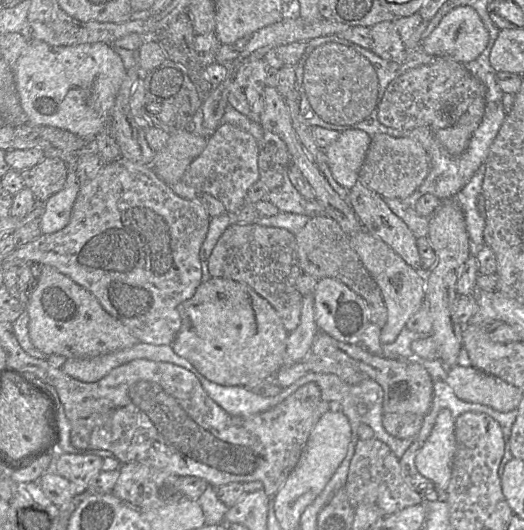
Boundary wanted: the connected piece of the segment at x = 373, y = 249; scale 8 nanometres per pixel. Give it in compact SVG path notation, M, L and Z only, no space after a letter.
M366 230L351 235L350 245L381 289L387 307L387 323L381 330L380 341L381 344L392 343L424 302L425 274L408 265L389 245Z

